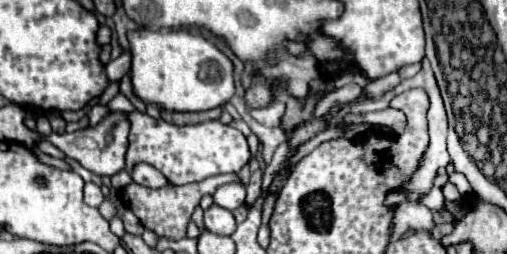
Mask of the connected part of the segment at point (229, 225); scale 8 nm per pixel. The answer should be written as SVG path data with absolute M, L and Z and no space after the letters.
M213 204L209 210L205 210L205 228L213 234L231 236L235 230L235 218L229 210Z

